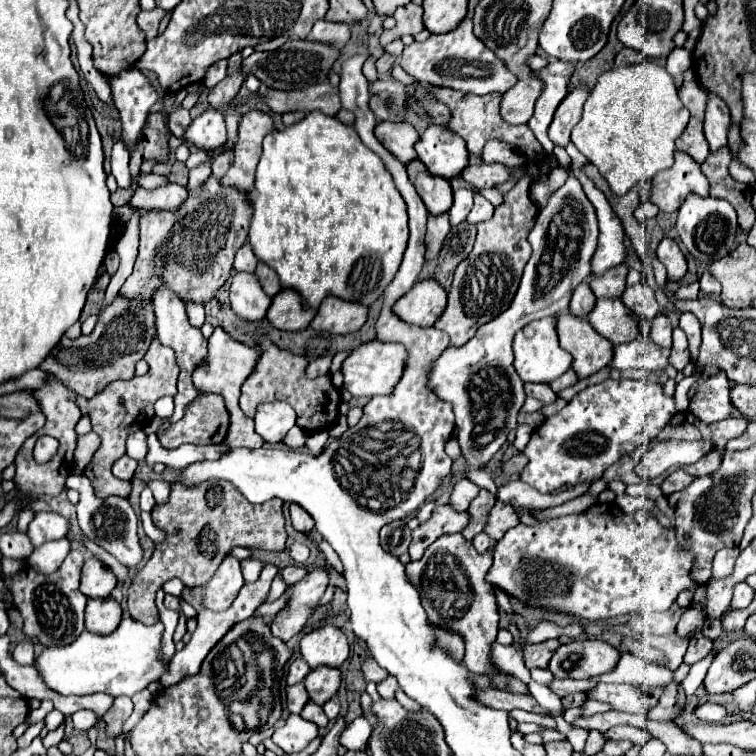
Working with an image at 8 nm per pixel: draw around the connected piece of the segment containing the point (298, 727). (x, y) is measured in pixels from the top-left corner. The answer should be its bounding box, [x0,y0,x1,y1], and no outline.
[273,714,319,752]

